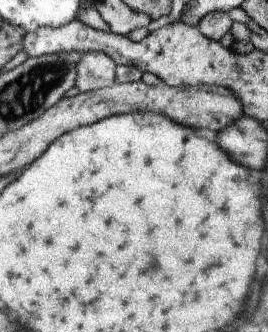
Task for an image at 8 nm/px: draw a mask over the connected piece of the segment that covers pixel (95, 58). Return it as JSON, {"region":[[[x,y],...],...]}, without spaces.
{"region":[[[88,51],[80,59],[76,87],[80,93],[92,93],[116,85],[116,61],[102,51]]]}

